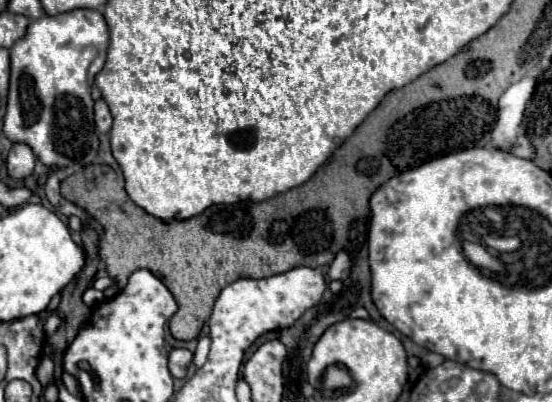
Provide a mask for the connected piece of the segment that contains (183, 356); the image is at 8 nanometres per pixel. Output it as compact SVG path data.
M187 348L171 350L171 354L169 354L169 372L175 378L185 378L191 360L193 360L193 352L189 352Z

